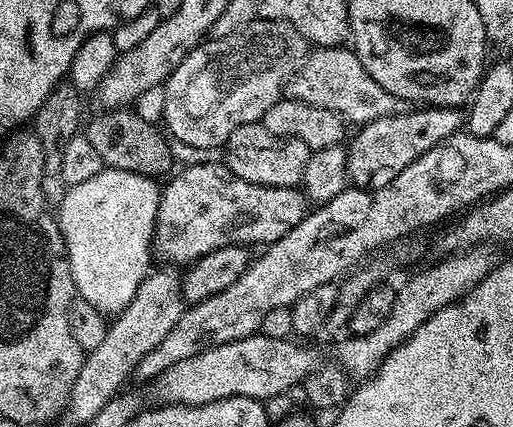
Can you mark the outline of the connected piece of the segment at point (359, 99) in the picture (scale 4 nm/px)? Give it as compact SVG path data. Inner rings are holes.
M343 46L312 49L301 68L297 68L294 76L287 81L285 94L299 102L337 112L347 124L362 124L394 114L409 114L413 109L412 103L406 102L404 98L393 96L393 92L385 92L385 88L381 88L381 84L377 84L377 80L365 72L354 49Z

